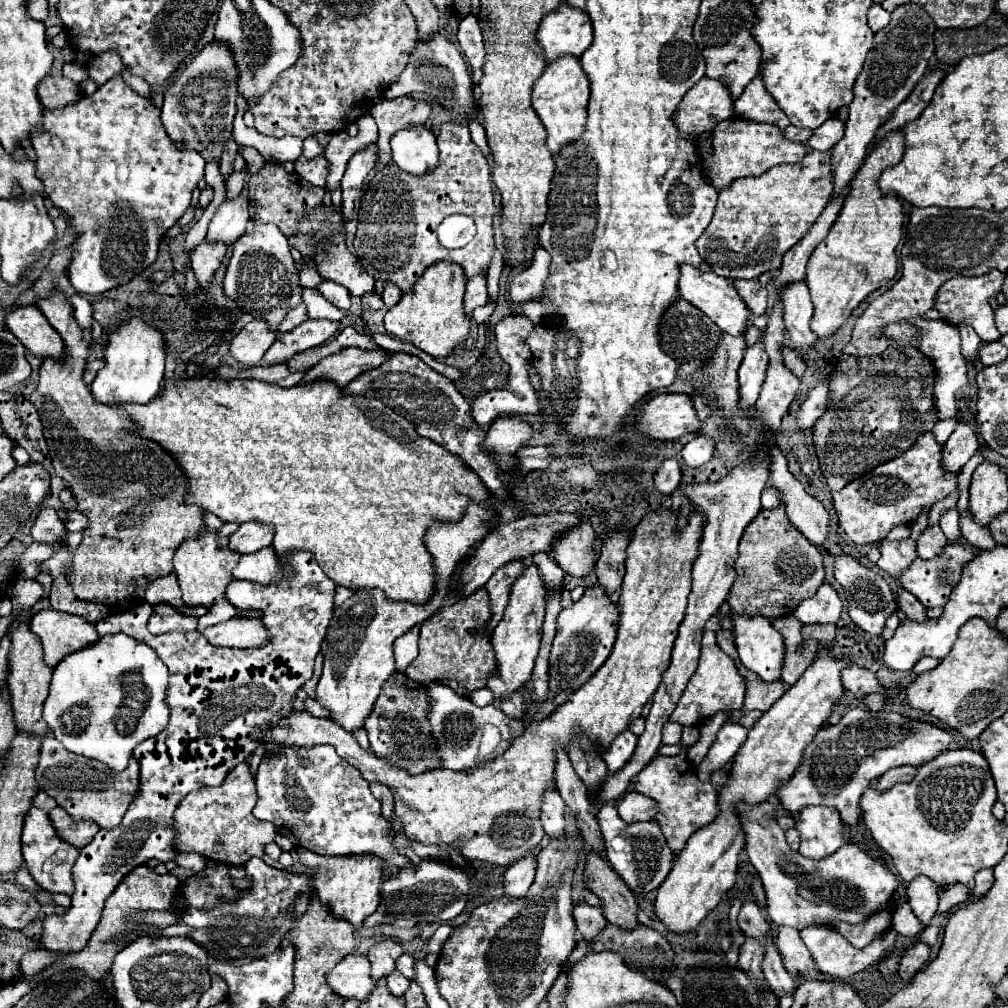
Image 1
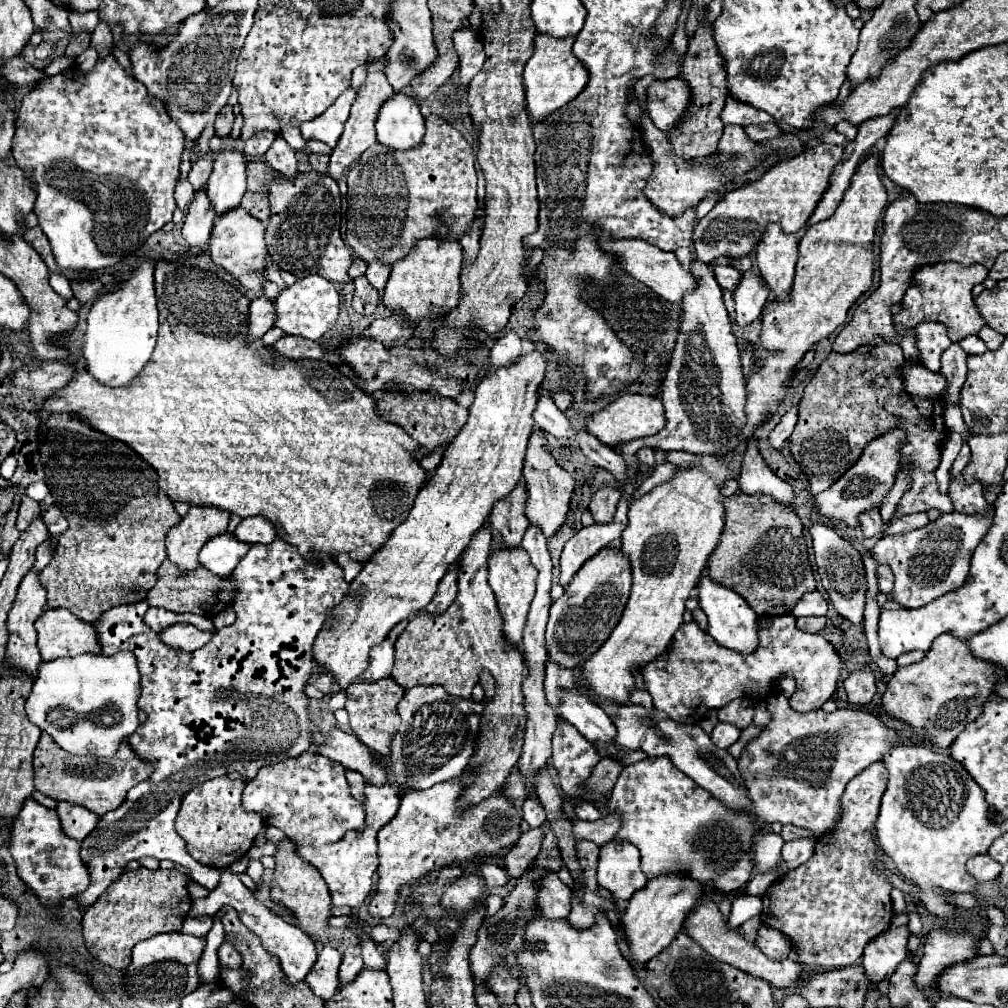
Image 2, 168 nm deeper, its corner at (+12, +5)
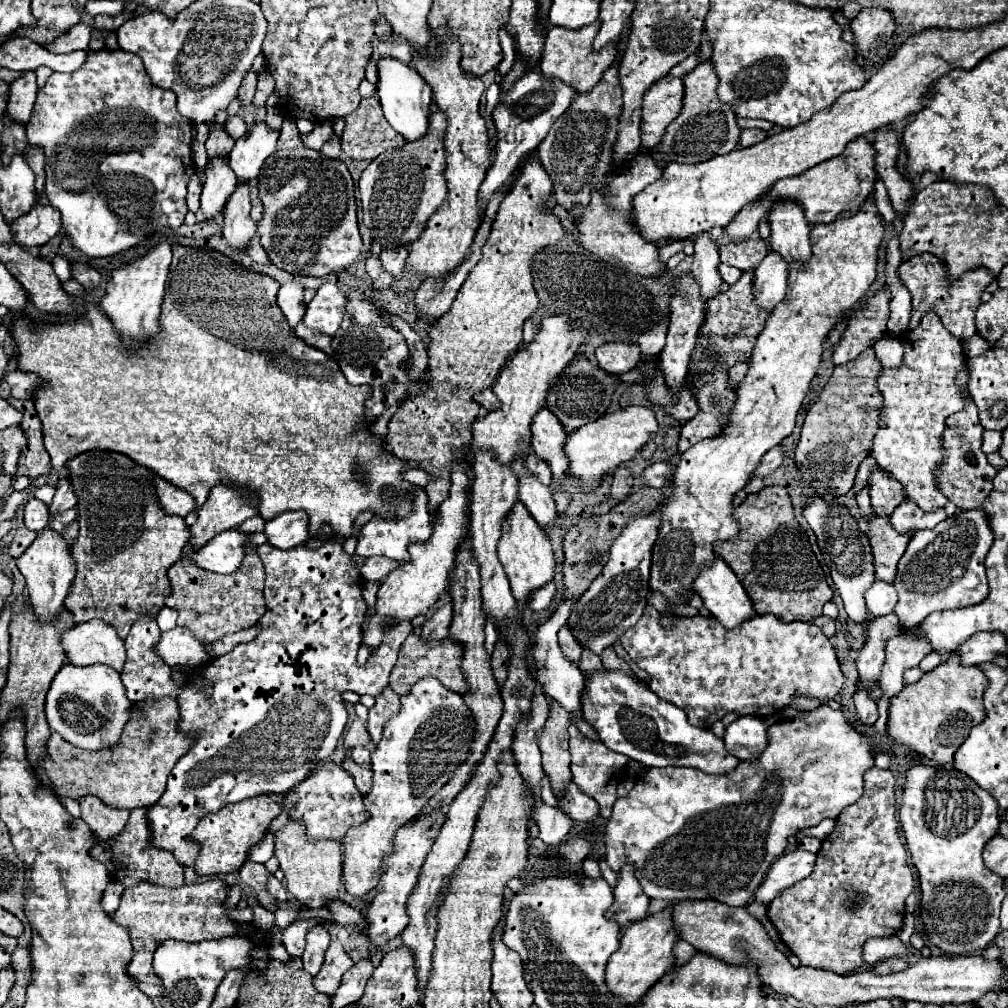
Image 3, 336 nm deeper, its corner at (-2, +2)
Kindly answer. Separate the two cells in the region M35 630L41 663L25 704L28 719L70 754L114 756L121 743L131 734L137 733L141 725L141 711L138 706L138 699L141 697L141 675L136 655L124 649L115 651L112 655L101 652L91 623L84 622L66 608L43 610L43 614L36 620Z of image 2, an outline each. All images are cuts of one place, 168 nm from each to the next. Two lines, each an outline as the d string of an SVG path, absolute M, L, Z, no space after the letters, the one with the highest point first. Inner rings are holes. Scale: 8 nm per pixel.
M66 608L43 610L36 620L35 630L43 662L101 651L91 623L84 622Z
M124 649L112 655L99 651L41 661L25 709L30 722L36 724L42 733L50 735L62 750L75 755L112 757L121 743L137 733L141 725L140 697L141 675L136 655Z

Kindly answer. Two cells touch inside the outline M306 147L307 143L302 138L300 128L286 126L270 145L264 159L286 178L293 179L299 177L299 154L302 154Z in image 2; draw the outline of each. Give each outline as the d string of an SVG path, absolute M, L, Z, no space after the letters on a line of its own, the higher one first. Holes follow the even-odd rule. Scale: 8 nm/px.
M286 126L280 133L287 146L290 146L291 149L294 149L297 154L302 154L306 150L307 143L302 138L301 131L299 127Z
M277 135L268 151L265 153L265 162L272 168L279 170L286 178L293 179L299 177L298 170L299 154L287 146L282 135Z

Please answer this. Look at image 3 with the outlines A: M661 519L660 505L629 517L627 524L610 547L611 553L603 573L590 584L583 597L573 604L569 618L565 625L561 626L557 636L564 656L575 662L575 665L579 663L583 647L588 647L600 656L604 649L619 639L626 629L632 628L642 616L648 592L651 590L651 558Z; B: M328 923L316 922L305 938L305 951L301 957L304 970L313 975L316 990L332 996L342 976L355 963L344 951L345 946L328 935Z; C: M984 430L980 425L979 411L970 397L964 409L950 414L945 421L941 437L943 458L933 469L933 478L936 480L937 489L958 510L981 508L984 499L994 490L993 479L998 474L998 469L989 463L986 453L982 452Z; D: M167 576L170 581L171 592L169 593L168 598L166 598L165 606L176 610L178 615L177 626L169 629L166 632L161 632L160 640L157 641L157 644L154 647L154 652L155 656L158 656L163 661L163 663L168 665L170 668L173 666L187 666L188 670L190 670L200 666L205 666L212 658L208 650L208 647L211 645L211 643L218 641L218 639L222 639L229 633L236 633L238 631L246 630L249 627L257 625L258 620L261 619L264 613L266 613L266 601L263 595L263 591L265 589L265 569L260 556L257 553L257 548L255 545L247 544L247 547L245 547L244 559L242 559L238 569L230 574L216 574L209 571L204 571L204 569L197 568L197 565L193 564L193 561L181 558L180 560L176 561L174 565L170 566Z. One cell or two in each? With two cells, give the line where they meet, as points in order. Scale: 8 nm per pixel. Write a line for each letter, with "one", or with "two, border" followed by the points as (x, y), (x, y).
A: two, border (567, 621), (571, 633), (583, 646)
B: two, border (333, 938), (328, 943), (319, 971), (313, 976)
C: one
D: two, border (177, 626), (184, 626), (207, 647)

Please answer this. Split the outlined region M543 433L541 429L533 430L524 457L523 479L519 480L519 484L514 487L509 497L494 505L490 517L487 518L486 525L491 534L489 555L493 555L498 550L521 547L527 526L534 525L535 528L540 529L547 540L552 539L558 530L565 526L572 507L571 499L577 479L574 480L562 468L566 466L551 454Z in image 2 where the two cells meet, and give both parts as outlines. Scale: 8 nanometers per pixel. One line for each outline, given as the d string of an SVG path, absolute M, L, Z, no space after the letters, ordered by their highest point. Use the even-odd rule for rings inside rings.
M541 429L533 430L530 435L526 454L523 463L523 481L525 481L527 499L525 502L525 515L530 525L540 529L547 540L552 539L563 528L567 516L571 510L571 499L574 494L574 480L562 467L564 464L554 458L549 448L547 448L544 431Z
M521 479L509 497L494 505L486 523L491 534L489 555L498 550L521 547L524 532L531 526L525 515L526 499L526 485Z

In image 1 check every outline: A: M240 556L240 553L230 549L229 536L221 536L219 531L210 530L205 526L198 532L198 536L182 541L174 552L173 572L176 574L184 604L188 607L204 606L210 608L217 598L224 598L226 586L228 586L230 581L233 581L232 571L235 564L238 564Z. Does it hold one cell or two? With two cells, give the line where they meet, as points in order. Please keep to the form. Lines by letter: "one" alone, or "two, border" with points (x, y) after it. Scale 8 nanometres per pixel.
A: one

